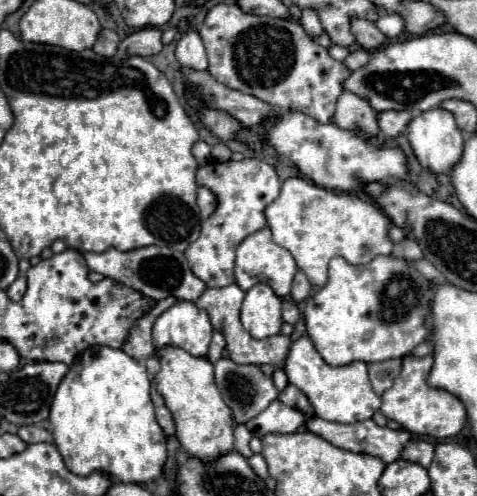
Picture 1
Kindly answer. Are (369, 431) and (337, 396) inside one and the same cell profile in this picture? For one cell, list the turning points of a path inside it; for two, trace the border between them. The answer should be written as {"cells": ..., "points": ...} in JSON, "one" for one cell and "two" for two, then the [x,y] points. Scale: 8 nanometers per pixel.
{"cells":"two","points":[[312,414],[319,416],[324,420],[329,420],[330,422],[341,423],[354,423],[372,419]]}

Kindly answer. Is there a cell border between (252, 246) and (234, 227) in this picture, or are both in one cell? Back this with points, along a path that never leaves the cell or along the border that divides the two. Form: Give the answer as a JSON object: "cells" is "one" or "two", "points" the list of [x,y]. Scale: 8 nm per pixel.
{"cells":"two","points":[[235,283],[235,253],[238,249],[238,246],[250,234],[253,234],[254,232],[257,232],[258,230],[267,227]]}

